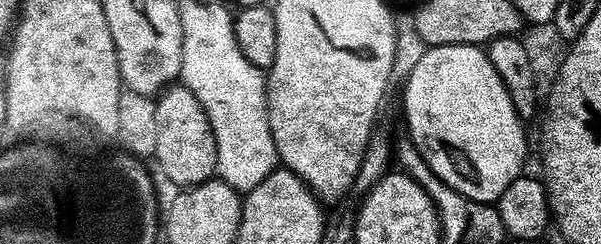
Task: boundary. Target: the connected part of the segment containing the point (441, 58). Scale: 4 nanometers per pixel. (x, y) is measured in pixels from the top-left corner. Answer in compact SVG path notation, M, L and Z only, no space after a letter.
M434 45L426 48L425 54L415 64L415 69L411 71L408 80L404 82L405 88L405 121L409 124L408 140L413 142L423 157L430 165L431 171L435 173L449 187L463 195L467 200L484 201L488 203L496 202L499 195L503 195L503 191L507 191L509 184L517 177L521 176L521 169L527 158L525 151L525 129L523 119L515 111L515 107L511 103L511 95L507 95L507 87L503 87L503 79L495 71L495 67L491 67L488 52L484 48L475 45Z

